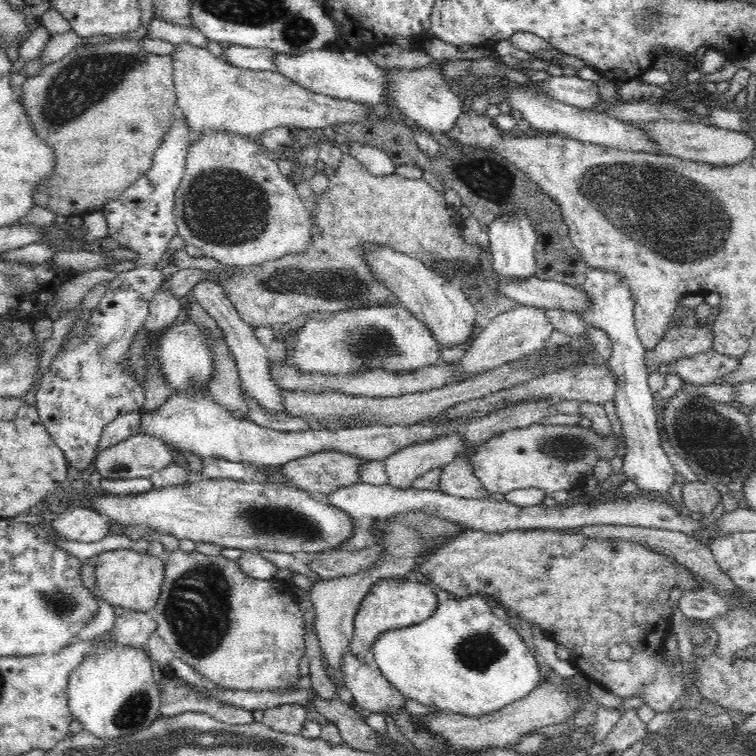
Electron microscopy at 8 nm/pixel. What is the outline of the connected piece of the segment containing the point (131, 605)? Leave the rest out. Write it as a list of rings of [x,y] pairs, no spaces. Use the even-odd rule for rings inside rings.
[[[128,549],[109,550],[98,554],[94,565],[100,598],[113,606],[146,613],[158,602],[165,578],[165,560],[164,556],[152,556]]]

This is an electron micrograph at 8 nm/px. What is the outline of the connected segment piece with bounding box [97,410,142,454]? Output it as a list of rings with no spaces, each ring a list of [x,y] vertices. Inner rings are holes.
[[[140,410],[122,414],[122,416],[118,416],[118,418],[113,420],[104,430],[102,438],[100,438],[100,442],[98,442],[97,454],[141,432]]]

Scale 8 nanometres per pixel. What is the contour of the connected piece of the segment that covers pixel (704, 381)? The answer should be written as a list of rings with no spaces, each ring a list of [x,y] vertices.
[[[712,348],[678,360],[672,365],[659,367],[658,374],[666,376],[676,373],[683,382],[706,386],[732,375],[740,366],[741,358],[719,353]]]

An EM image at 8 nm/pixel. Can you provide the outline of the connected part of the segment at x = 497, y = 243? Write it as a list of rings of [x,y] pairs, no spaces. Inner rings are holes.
[[[517,208],[513,213],[506,213],[494,218],[489,224],[489,250],[493,255],[493,269],[502,277],[516,279],[530,278],[536,272],[536,229],[524,209]]]

